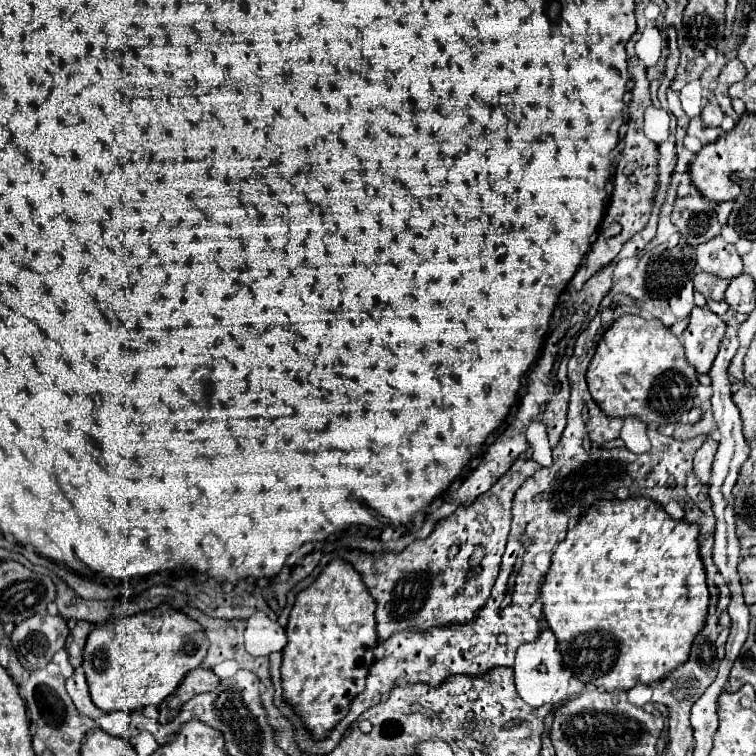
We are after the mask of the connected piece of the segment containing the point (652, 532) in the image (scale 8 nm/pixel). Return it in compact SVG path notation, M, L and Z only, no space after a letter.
M628 498L628 500L596 500L586 514L578 520L578 526L574 530L568 530L566 538L558 544L558 548L552 554L552 564L550 570L542 582L540 588L540 602L544 604L544 620L548 622L550 630L554 632L564 666L568 666L574 676L582 684L592 684L596 688L604 688L606 692L612 690L630 690L636 684L654 684L662 680L666 674L670 674L674 668L684 664L690 654L690 646L694 636L700 632L704 626L704 616L708 610L708 588L706 588L706 578L704 578L704 566L698 554L698 526L688 524L684 520L672 520L662 506L658 506L650 498Z

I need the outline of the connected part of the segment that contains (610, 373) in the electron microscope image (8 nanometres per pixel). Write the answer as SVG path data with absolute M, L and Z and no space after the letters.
M622 316L598 342L586 370L586 382L594 402L610 418L634 416L644 424L674 424L692 408L698 378L686 362L680 340L660 320Z

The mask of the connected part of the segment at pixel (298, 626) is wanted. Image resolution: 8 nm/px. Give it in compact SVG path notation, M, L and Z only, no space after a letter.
M334 558L332 562L328 562L316 582L296 596L286 634L288 644L282 650L284 698L296 708L314 736L326 736L348 714L350 702L358 696L358 692L362 692L368 670L374 664L374 648L378 644L374 628L374 600L370 600L370 592L366 592L362 576L358 576L358 572L354 572L354 568L350 568L350 564L346 564L346 560L342 558Z

